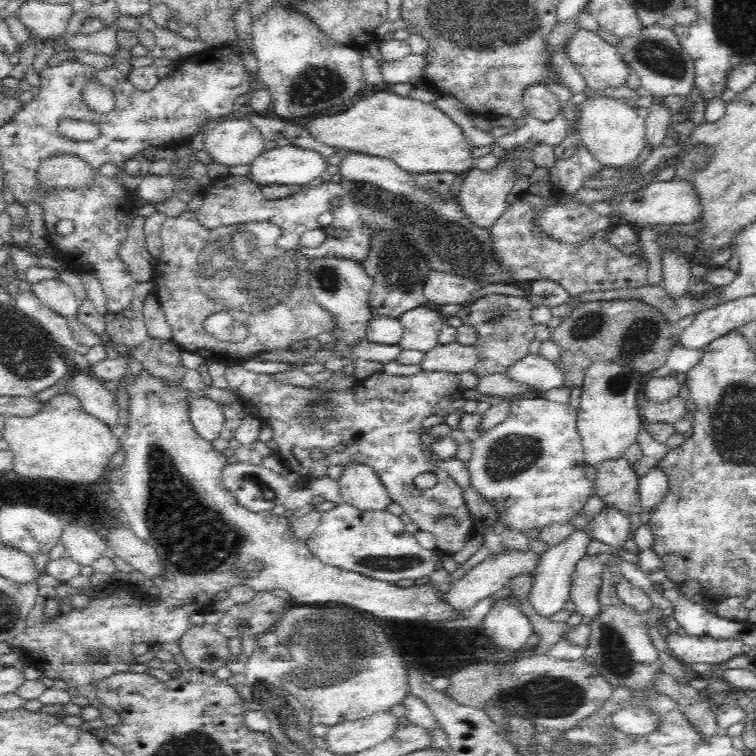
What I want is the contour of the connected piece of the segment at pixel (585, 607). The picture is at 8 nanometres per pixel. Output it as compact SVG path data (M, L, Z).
M585 555L577 562L571 574L569 599L576 605L575 611L582 616L582 623L592 622L600 614L598 592L603 577L603 564L600 556Z

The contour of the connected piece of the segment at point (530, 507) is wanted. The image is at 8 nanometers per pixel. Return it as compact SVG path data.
M542 396L515 400L510 406L508 418L502 424L498 424L496 428L492 428L490 432L484 432L484 434L477 436L472 440L472 446L474 450L472 450L472 457L470 457L470 461L467 464L472 487L476 489L477 493L480 493L482 498L485 498L494 506L495 511L499 514L499 518L497 519L502 519L508 529L521 532L521 534L526 536L534 528L544 528L554 523L560 523L560 525L562 523L571 523L572 518L584 508L584 504L586 504L588 498L596 494L594 482L590 482L585 476L586 464L583 460L583 447L577 428L577 409L569 405L559 404L559 402L547 400Z

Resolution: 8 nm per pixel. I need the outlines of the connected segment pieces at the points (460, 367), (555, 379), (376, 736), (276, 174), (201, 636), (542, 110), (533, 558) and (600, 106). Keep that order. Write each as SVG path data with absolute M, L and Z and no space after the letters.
M456 341L432 348L421 362L421 370L426 372L448 372L461 375L470 372L478 362L479 356L473 346L462 346Z
M528 354L516 364L512 364L506 375L512 380L518 381L530 387L530 390L546 392L552 388L560 388L564 382L564 373L556 368L554 361L550 361L542 355Z
M383 712L362 720L338 723L330 726L324 740L334 754L359 753L388 740L398 730L398 721L398 717Z
M292 144L283 147L270 145L249 164L247 178L261 186L307 186L316 178L326 177L328 165L326 158L316 151Z
M208 623L192 625L180 637L179 646L192 666L210 672L228 664L231 656L228 638Z
M544 83L529 84L523 92L523 105L528 113L532 113L542 122L550 122L555 116L563 113L559 99Z
M506 550L506 552L496 554L492 558L487 557L483 562L478 563L473 569L470 569L462 578L443 586L442 595L448 601L448 605L452 605L454 611L460 615L460 620L464 620L470 616L470 609L479 600L488 598L488 596L492 596L495 592L498 592L500 588L507 585L510 578L520 576L520 574L528 574L528 572L535 570L540 558L541 555L532 552L532 550L526 550L526 552Z
M590 96L579 105L578 131L583 146L592 153L602 168L614 167L617 170L624 165L630 166L646 144L645 118L634 107L628 106L623 98Z

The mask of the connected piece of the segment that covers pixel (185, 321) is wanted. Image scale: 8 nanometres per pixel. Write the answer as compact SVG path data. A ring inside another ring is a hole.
M184 212L184 214L178 216L178 218L166 218L166 221L164 221L164 224L160 229L162 252L160 253L160 256L157 257L157 263L153 267L153 277L151 280L154 284L153 293L166 315L168 324L172 327L172 341L180 349L196 353L208 361L224 363L226 365L236 365L248 360L249 358L257 357L261 352L274 352L274 350L280 350L280 348L293 346L296 342L300 342L300 340L316 338L318 334L331 332L336 324L335 318L318 304L318 301L309 289L308 262L310 260L301 253L294 252L294 250L284 251L282 248L278 248L277 240L279 239L279 236L280 227L269 222L232 224L231 227L218 227L214 230L210 230L200 224L200 221L196 218L195 212ZM221 310L227 310L227 312L230 312L238 322L242 323L248 329L248 334L245 336L244 340L240 342L219 341L217 338L214 338L211 334L208 334L205 331L203 324L206 318L211 314L220 312Z

